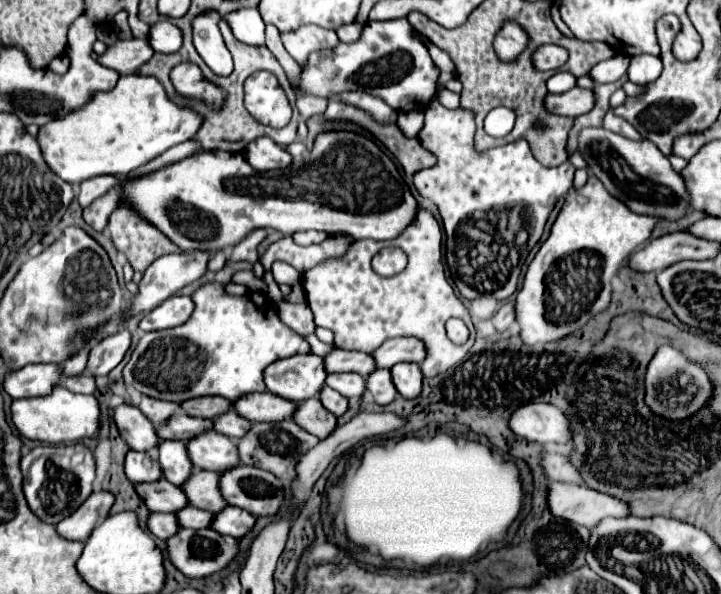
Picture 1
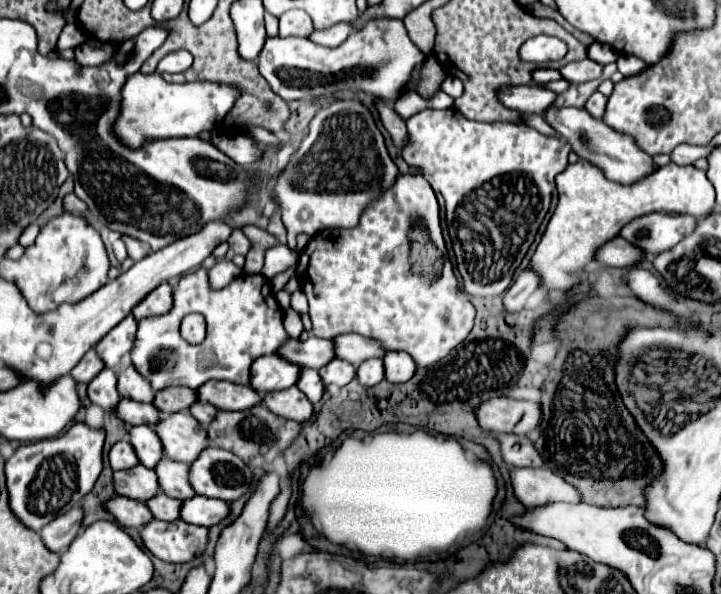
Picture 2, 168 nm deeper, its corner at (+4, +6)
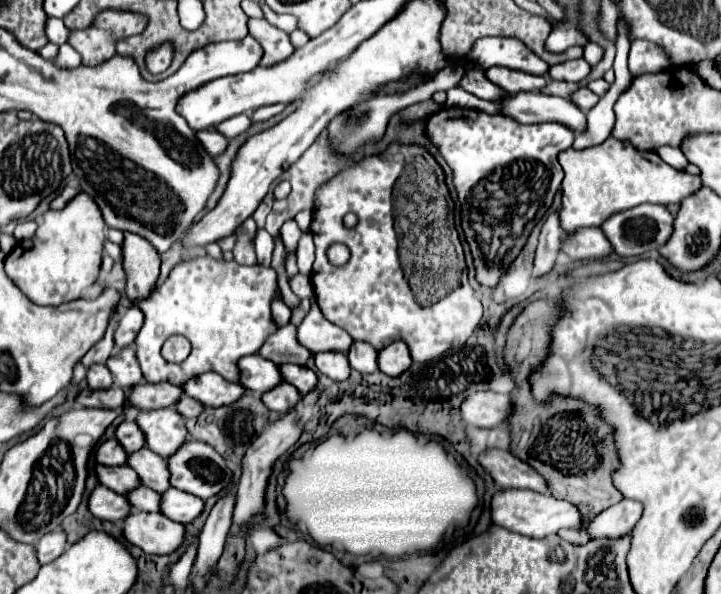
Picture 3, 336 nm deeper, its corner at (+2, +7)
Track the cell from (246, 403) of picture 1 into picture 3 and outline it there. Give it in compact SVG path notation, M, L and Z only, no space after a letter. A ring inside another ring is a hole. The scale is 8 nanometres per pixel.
M206 372L196 376L194 380L188 380L186 384L182 384L182 390L186 396L198 400L202 406L214 406L214 408L232 404L246 392L240 384L222 380L222 376L214 372Z

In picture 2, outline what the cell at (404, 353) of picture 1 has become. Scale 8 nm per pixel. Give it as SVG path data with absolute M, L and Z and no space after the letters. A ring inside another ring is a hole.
M356 333L340 335L334 339L336 345L336 357L350 361L352 365L360 365L360 361L368 361L368 357L384 357L386 349L380 347L378 341L372 341L370 337L360 337Z

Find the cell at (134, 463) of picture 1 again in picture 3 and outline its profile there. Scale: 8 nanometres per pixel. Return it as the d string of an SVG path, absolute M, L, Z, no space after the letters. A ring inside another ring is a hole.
M114 438L102 442L96 450L96 462L104 464L104 466L122 466L122 464L126 464L126 458L128 458L128 454L122 450L122 446L118 446L118 442Z

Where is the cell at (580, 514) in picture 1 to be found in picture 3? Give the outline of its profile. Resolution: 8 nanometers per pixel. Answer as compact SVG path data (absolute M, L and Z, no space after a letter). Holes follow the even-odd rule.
M490 448L478 456L480 466L494 478L500 488L528 488L534 492L548 492L544 478L526 462L510 456L508 450Z

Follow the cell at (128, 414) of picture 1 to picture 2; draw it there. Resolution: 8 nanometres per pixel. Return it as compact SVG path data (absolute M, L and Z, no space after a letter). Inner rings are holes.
M102 369L88 385L88 397L92 403L114 413L116 401L120 401L120 393L116 389L116 373L112 369Z

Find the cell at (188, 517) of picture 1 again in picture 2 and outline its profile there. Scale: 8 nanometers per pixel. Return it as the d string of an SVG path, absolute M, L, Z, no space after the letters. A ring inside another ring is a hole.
M158 493L158 497L152 497L146 505L152 511L154 519L160 519L160 521L176 521L176 519L180 519L182 501L176 501L172 497L168 497L166 493Z

